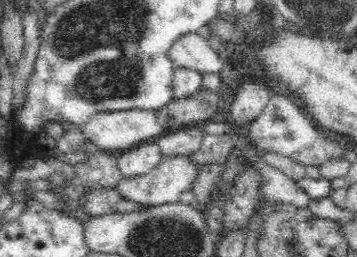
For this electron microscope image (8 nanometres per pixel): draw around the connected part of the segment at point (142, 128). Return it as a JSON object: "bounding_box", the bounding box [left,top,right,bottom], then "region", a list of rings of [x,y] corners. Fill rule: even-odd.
{"bounding_box":[79,108,164,153],"region":[[[135,108],[125,111],[109,111],[109,113],[97,113],[93,115],[83,127],[79,127],[90,143],[96,145],[106,153],[119,153],[136,147],[141,142],[153,141],[159,135],[164,134],[163,124],[157,118],[157,110]]]}

